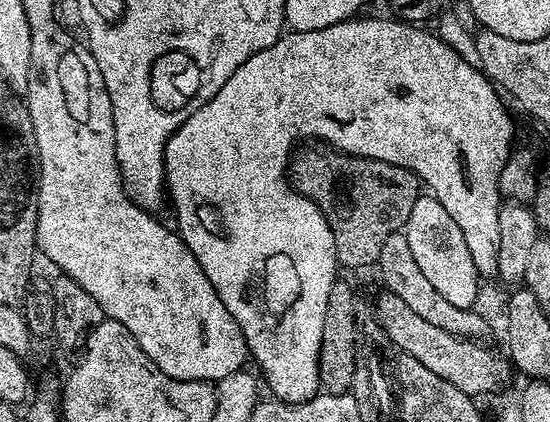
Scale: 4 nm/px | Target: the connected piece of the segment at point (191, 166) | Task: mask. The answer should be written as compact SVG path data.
M355 17L355 18L352 18L352 19L345 19L345 20L344 20L344 21L340 21L340 22L339 22L339 23L337 23L337 24L336 24L336 25L328 25L328 29L312 29L312 30L311 30L311 31L291 31L291 30L287 30L287 31L286 31L286 32L285 32L285 33L283 33L283 34L281 34L281 35L279 35L279 37L278 37L278 40L276 40L276 42L274 42L274 43L273 43L273 44L272 44L272 45L268 45L268 49L264 49L264 50L263 50L263 51L261 51L261 52L260 52L260 53L256 53L256 54L255 54L255 55L253 55L253 56L252 56L252 57L248 57L248 61L244 61L244 65L240 65L240 69L236 69L236 73L232 73L232 77L228 77L228 81L224 81L224 85L223 85L223 86L222 86L222 87L221 87L221 89L219 89L219 90L218 90L218 92L217 92L217 93L215 93L215 94L214 94L214 96L212 96L212 97L211 97L211 99L210 99L210 100L209 100L209 101L208 101L208 105L204 105L204 106L203 106L203 107L201 107L201 108L200 108L200 109L196 109L196 113L192 113L192 117L188 117L188 121L184 121L184 122L183 122L183 123L181 123L181 125L179 125L179 126L178 126L178 128L177 128L177 129L176 129L176 133L172 133L172 137L171 137L171 138L170 138L170 140L168 140L168 141L167 141L167 142L166 142L166 190L167 190L167 192L168 192L168 199L169 199L169 202L170 202L170 203L171 203L171 204L172 204L172 203L173 203L173 202L174 202L174 215L175 215L175 217L176 217L176 218L178 218L178 224L176 224L176 230L177 230L177 232L178 232L178 234L179 234L179 235L181 235L181 236L182 236L182 240L183 240L183 241L184 241L184 245L188 245L188 249L192 249L192 253L193 253L193 254L194 254L194 256L195 256L195 257L196 257L196 261L200 261L200 269L204 269L204 273L205 273L205 274L206 274L206 276L207 276L207 277L208 277L208 281L212 281L212 289L213 289L213 290L214 290L214 291L215 291L215 293L217 293L217 294L218 294L218 296L219 296L219 297L220 297L220 301L224 301L224 309L228 309L228 313L232 313L232 317L233 317L233 318L234 318L234 320L235 320L235 321L236 321L236 325L240 325L240 333L244 333L244 341L245 341L245 342L246 342L246 349L247 349L247 352L248 352L248 355L249 355L249 358L250 358L250 359L251 359L251 360L253 360L253 362L254 362L254 359L255 359L255 361L256 361L256 362L258 362L258 367L259 367L259 369L260 369L260 370L262 370L262 375L263 375L263 376L262 376L262 375L261 375L261 378L262 378L262 379L263 379L263 380L264 380L264 383L265 383L265 379L264 379L264 378L266 378L266 383L267 383L267 385L268 385L268 386L270 386L270 391L271 391L271 393L272 393L272 394L274 394L274 396L273 396L273 398L274 398L274 399L275 399L275 400L278 400L278 401L281 401L281 402L284 402L284 403L303 403L303 402L304 402L304 401L308 401L308 400L309 400L309 399L310 399L310 398L311 398L311 397L313 397L313 395L316 395L316 394L319 394L319 391L320 391L320 384L319 384L319 381L318 381L318 358L319 358L319 357L320 357L320 341L321 341L321 340L322 340L322 338L323 338L323 337L324 337L324 309L328 309L328 293L332 293L332 285L333 285L333 284L334 284L334 283L335 283L335 282L336 282L336 280L337 280L337 279L338 279L338 278L339 278L339 275L338 275L338 271L339 271L339 272L340 272L340 264L339 264L339 262L338 262L338 258L337 258L337 257L336 257L336 241L335 241L335 240L334 240L334 238L333 238L333 237L332 237L332 229L328 229L328 221L324 221L324 213L320 213L320 209L319 209L319 208L318 208L318 207L317 207L317 205L316 205L316 204L315 204L315 203L314 203L314 202L312 202L312 200L311 200L311 199L309 199L309 198L308 198L308 197L304 197L304 196L303 196L303 195L302 195L302 194L301 194L301 193L300 193L300 192L299 192L299 191L296 191L296 190L293 190L293 189L292 189L292 187L291 187L291 184L290 184L290 183L289 183L289 182L288 182L288 179L287 179L287 175L288 175L288 164L289 164L289 162L290 162L290 160L291 160L291 158L292 158L292 152L293 152L293 151L294 151L294 150L295 150L295 147L294 147L294 142L296 142L296 141L297 141L297 139L298 139L298 138L300 138L300 137L301 137L301 135L303 135L303 137L304 137L304 138L306 138L306 139L310 139L310 140L306 140L306 141L321 141L321 142L322 142L322 143L323 143L323 144L326 144L326 145L329 145L329 146L330 146L330 147L331 147L331 148L333 148L333 150L335 150L335 151L340 151L340 152L342 152L342 154L344 154L344 155L359 155L359 156L360 156L360 157L368 157L368 158L369 158L369 159L375 159L375 160L376 160L376 161L388 161L388 162L389 162L389 163L391 163L391 164L392 164L392 165L396 165L396 166L397 166L397 167L403 167L403 168L404 168L404 169L408 169L408 170L409 170L409 171L411 171L411 173L412 173L412 174L414 174L414 175L415 175L415 177L417 177L417 178L418 178L418 181L419 181L419 184L421 184L421 186L422 186L422 187L423 187L423 188L425 188L425 190L426 190L426 191L427 191L427 192L429 192L429 194L430 194L430 195L432 195L432 196L433 196L433 198L434 198L434 199L435 199L435 200L436 200L436 201L440 201L440 205L444 205L444 210L445 210L445 211L447 211L447 212L448 212L448 214L450 214L450 216L452 216L452 221L456 221L456 225L457 225L457 227L459 227L459 229L460 229L460 233L464 233L464 241L465 241L465 242L466 242L466 244L468 244L468 253L472 253L472 257L473 257L473 258L474 258L474 261L475 261L475 263L477 263L477 264L479 264L479 265L485 265L485 263L487 263L487 265L490 265L490 264L493 264L493 262L494 262L494 253L495 253L495 250L496 250L496 220L497 220L497 218L498 218L498 209L499 209L499 206L500 206L500 196L499 196L499 194L498 194L498 178L499 178L499 177L500 177L500 169L501 169L501 168L502 168L502 166L503 166L503 165L504 165L504 161L505 161L505 160L506 160L506 158L507 158L507 157L508 157L508 156L510 156L510 153L511 153L511 150L512 150L512 144L510 144L510 142L512 142L512 141L513 141L513 139L514 139L514 123L513 123L513 121L512 121L512 120L510 120L510 115L509 115L509 113L508 113L508 112L506 112L506 107L505 107L505 105L504 105L504 104L502 104L502 99L503 99L503 96L502 96L502 95L501 95L501 94L500 94L500 91L499 91L499 88L497 88L497 87L495 87L495 86L494 86L494 84L493 84L493 83L491 83L491 82L490 82L490 80L489 80L489 79L487 79L487 78L486 78L486 76L485 76L485 75L483 75L483 74L482 74L482 72L481 72L481 70L479 70L479 68L478 68L478 67L477 67L477 66L475 66L475 64L474 64L474 63L473 63L473 62L471 62L471 60L470 60L470 63L471 63L471 64L470 64L470 63L469 63L469 61L468 61L468 60L466 60L466 59L465 59L465 57L464 57L464 56L462 56L462 55L461 55L461 53L460 53L460 52L462 52L462 51L461 51L461 50L459 50L459 48L458 48L458 47L457 47L457 46L451 46L451 45L450 45L450 43L449 43L449 42L446 42L446 41L445 41L445 40L443 40L443 39L442 39L442 38L441 38L441 36L439 36L439 35L438 35L438 34L437 34L437 33L435 33L435 32L434 32L434 31L433 31L433 30L430 30L430 31L425 31L425 30L426 30L426 29L427 29L427 28L426 28L426 27L425 27L425 26L422 26L422 25L415 25L415 24L413 24L413 23L403 23L403 22L402 22L402 20L401 20L401 19L395 19L395 18L393 18L393 17L385 17L385 18L386 18L386 19L362 19L362 18L363 18L363 17Z

